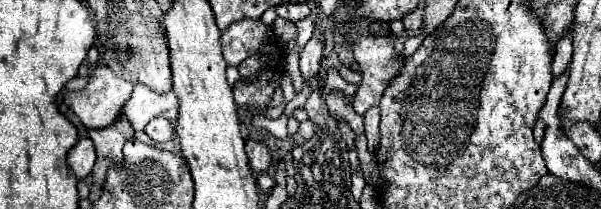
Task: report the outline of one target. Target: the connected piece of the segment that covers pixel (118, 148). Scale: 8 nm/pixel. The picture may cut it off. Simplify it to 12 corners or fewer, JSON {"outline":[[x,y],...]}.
{"outline":[[126,116],[108,128],[88,130],[96,146],[94,184],[110,166],[122,162],[122,144],[134,138]]}

